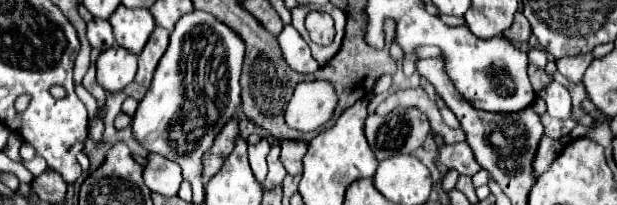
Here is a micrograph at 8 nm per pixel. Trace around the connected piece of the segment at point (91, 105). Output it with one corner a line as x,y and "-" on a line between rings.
75,87
75,92
86,106
88,118
92,119
93,114
98,110
96,99
84,87

